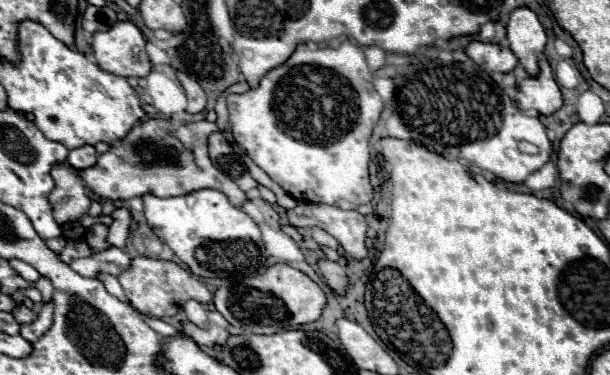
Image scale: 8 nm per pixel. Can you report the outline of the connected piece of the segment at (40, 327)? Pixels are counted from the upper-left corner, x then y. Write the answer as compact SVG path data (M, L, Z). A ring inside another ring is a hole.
M52 301L44 303L44 307L38 313L36 321L32 321L28 325L20 325L20 335L26 341L30 341L30 343L34 343L40 335L44 335L50 329L50 325L52 325L52 309L54 309L54 303Z

